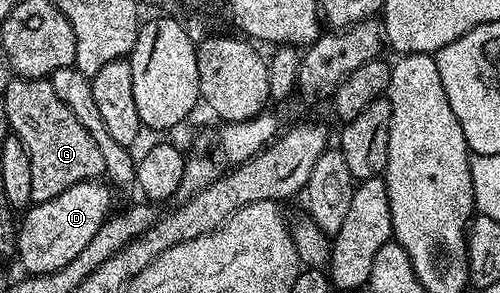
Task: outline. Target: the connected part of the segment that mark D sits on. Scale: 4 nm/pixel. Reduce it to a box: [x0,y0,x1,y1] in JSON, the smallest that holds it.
[16,179,115,276]

